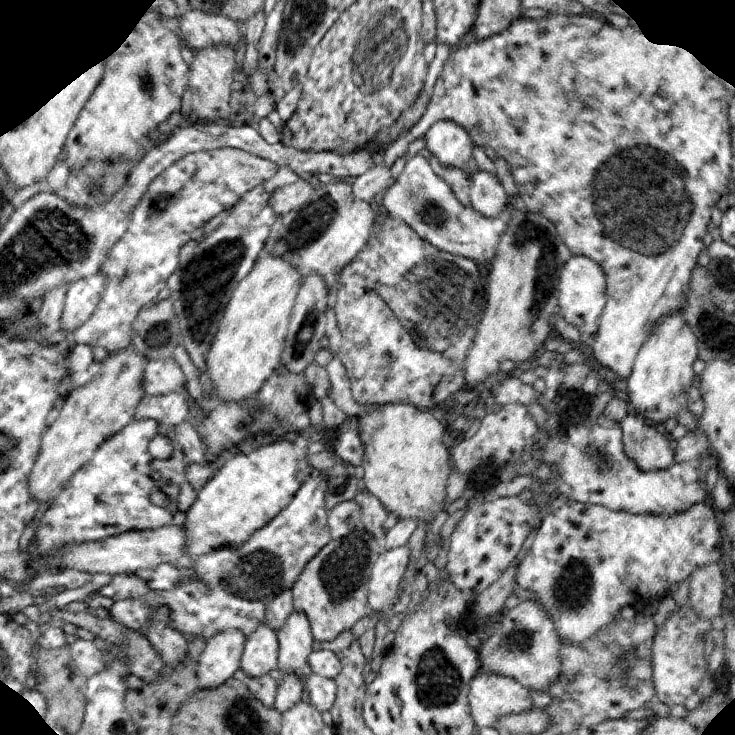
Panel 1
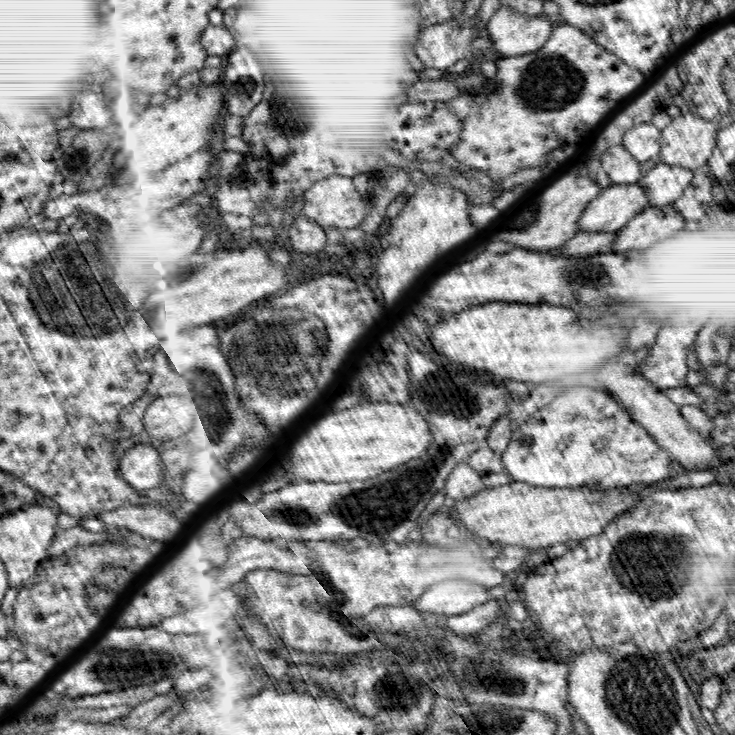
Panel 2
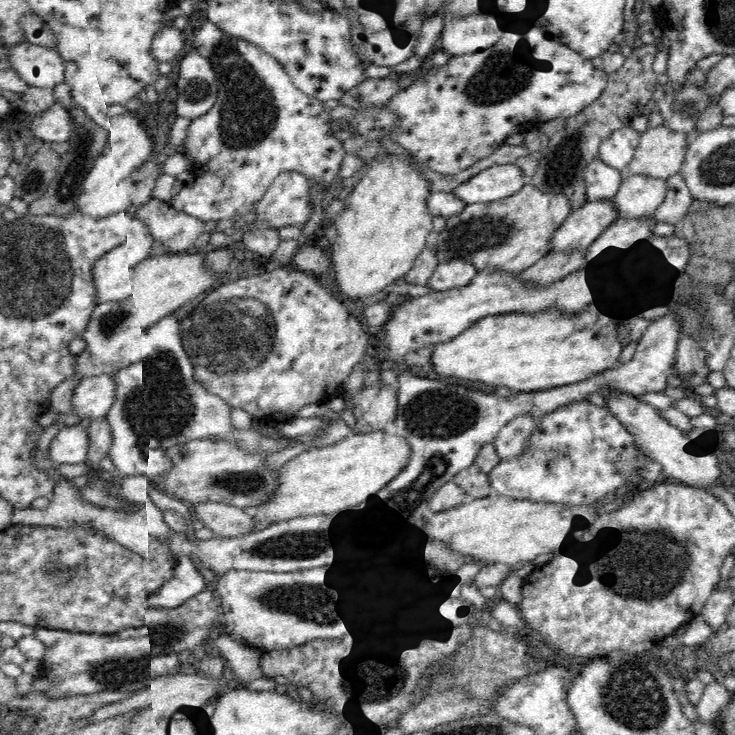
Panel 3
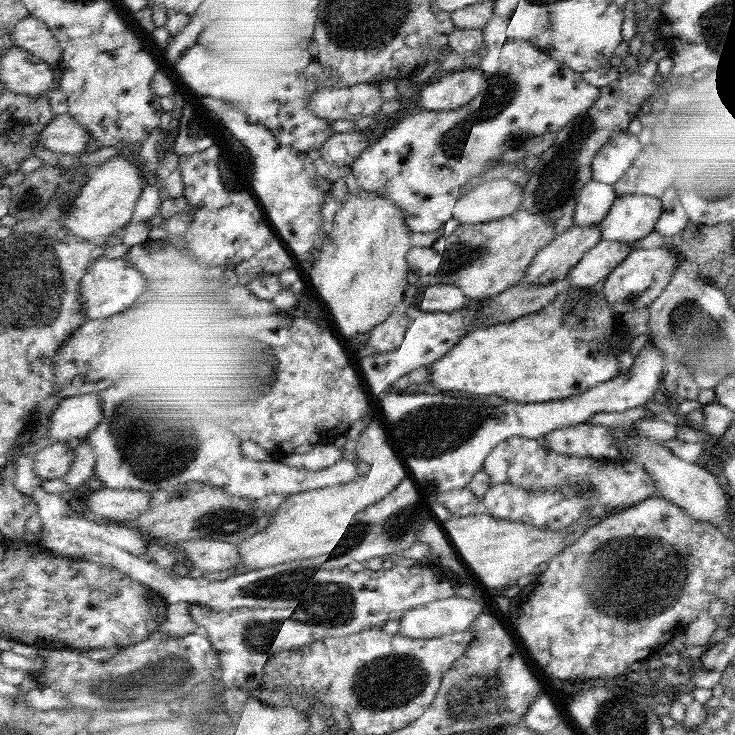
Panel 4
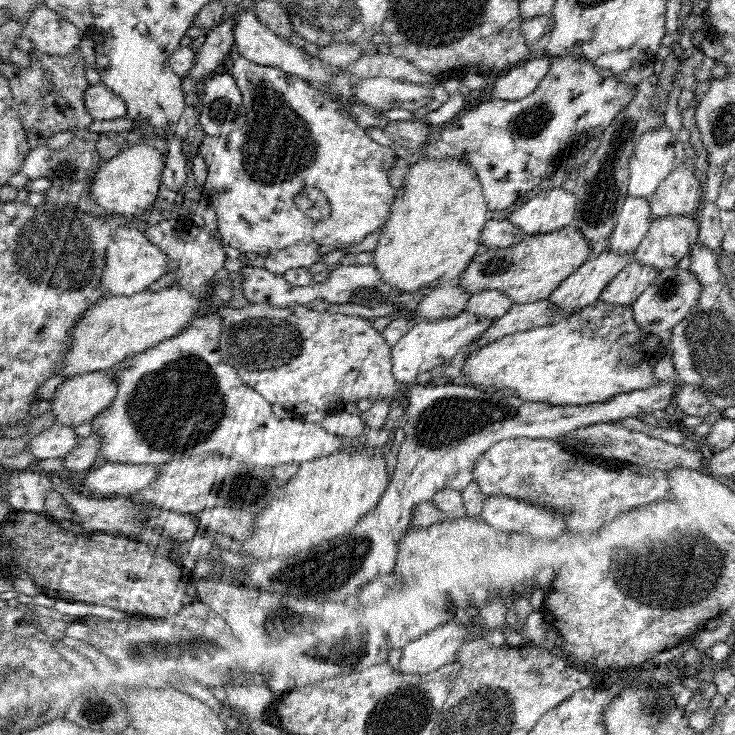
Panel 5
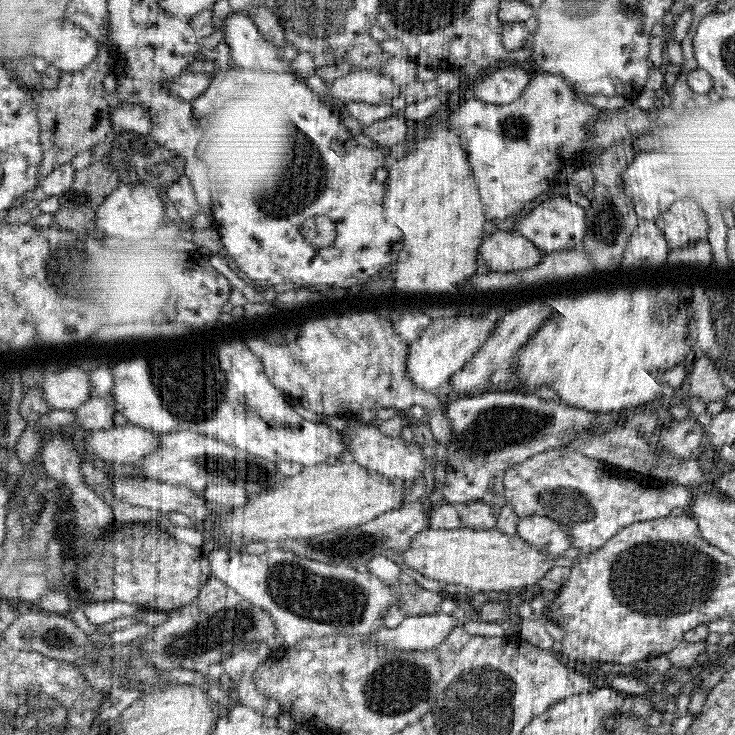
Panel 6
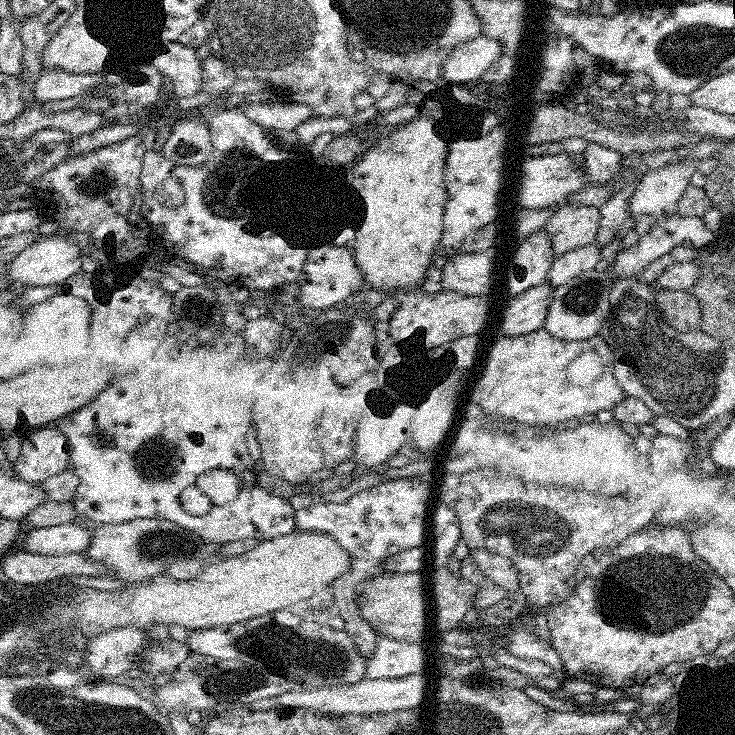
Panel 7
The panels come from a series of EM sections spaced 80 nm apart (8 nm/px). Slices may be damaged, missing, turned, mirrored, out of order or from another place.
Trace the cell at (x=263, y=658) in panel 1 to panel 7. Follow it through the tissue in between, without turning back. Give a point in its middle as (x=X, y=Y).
(x=524, y=313)

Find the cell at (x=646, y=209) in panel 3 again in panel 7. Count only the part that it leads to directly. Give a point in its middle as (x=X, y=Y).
(x=573, y=263)

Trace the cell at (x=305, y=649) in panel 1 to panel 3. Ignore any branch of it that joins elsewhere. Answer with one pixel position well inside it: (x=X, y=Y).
(x=580, y=230)

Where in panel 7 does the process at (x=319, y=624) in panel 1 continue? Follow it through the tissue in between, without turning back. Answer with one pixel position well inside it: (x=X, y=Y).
(x=429, y=320)

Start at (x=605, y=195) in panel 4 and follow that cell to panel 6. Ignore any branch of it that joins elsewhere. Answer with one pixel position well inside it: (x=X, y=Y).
(x=648, y=249)

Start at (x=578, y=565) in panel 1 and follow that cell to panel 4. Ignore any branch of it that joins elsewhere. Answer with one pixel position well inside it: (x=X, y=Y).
(x=282, y=102)

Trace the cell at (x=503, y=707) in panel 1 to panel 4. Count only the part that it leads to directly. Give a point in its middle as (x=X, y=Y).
(x=457, y=90)

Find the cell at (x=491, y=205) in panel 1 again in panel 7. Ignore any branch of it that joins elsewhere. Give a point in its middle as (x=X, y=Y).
(x=45, y=454)

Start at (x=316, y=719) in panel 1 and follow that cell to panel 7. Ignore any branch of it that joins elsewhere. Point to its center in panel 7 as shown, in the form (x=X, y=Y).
(x=574, y=227)

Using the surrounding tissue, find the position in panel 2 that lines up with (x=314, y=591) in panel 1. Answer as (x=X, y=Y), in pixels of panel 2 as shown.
(x=561, y=218)

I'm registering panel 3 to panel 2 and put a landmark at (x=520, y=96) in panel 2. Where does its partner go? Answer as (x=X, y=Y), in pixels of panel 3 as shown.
(x=476, y=88)

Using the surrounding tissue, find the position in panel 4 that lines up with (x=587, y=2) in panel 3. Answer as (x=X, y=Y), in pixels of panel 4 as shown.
(x=585, y=16)

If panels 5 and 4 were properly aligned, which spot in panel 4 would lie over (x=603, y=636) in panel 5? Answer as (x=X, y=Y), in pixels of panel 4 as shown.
(x=567, y=645)

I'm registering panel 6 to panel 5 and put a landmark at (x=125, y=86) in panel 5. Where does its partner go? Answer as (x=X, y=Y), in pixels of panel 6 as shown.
(x=146, y=107)

